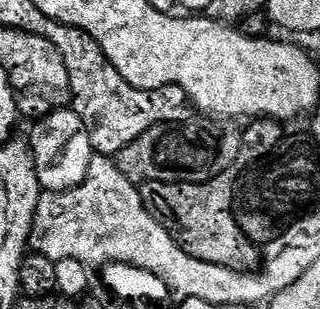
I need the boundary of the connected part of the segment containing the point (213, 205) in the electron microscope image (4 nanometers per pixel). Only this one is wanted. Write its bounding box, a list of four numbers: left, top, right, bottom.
[139,168,262,273]

